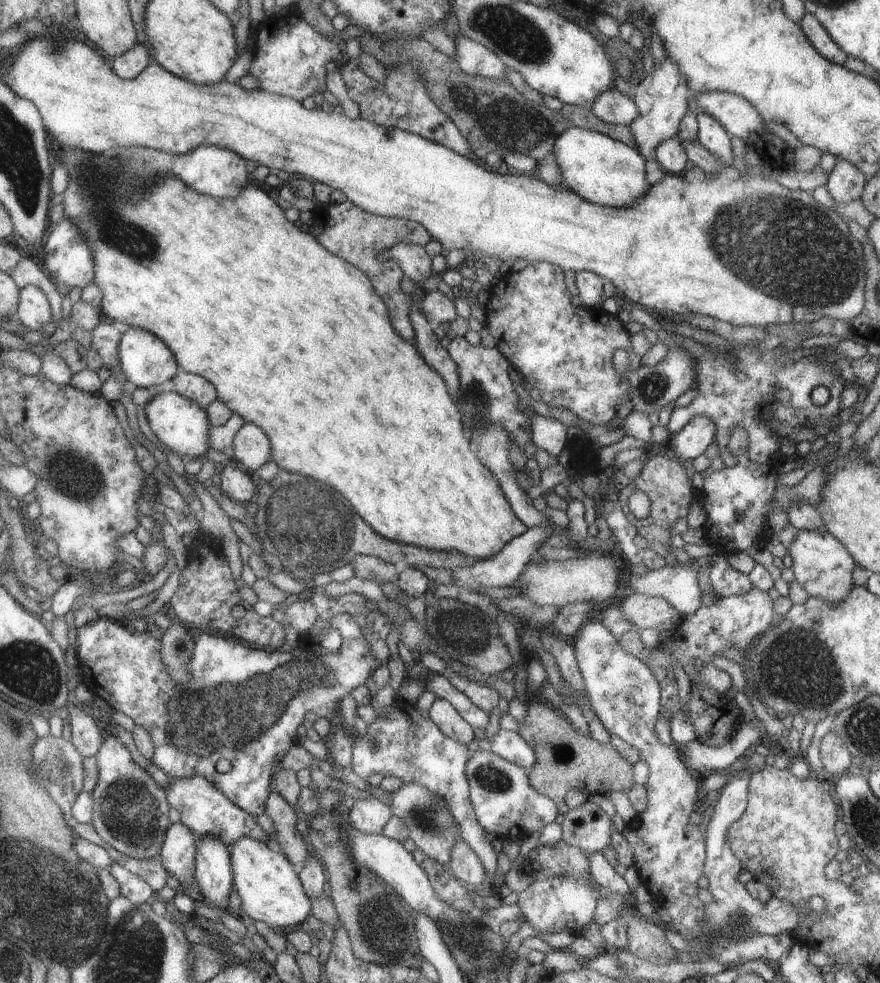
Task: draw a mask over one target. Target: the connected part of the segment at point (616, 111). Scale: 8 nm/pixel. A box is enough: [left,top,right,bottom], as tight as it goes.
[590,87,636,126]

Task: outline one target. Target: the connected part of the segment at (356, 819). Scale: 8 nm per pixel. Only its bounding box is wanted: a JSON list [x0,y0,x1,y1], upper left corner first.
[345,796,392,834]

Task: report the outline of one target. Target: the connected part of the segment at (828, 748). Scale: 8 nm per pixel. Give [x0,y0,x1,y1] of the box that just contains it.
[818,729,851,779]

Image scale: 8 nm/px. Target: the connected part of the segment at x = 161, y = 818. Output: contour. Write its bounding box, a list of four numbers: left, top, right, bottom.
[92,735,169,859]

